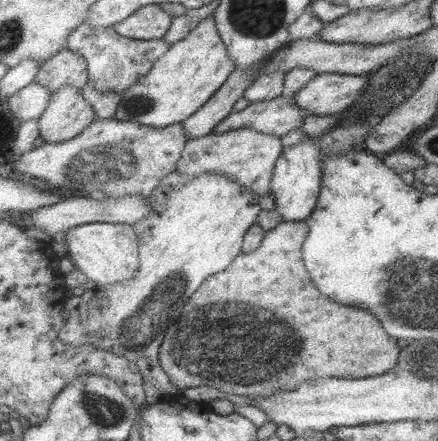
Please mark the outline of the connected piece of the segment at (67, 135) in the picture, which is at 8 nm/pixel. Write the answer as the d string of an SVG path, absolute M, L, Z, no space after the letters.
M72 84L63 85L52 94L47 110L40 116L41 139L44 143L60 143L77 137L93 122L94 110L83 97L81 89Z

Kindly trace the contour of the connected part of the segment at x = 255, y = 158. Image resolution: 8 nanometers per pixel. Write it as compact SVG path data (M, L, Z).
M252 129L229 130L224 134L209 134L187 140L173 171L190 177L201 173L225 175L263 196L270 192L272 170L283 149L280 138L269 134L257 133Z

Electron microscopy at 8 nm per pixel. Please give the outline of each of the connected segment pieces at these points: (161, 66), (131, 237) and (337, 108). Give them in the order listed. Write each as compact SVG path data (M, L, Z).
M212 16L203 18L183 39L169 45L165 52L142 76L139 81L131 85L126 92L120 94L120 99L112 118L135 122L139 125L151 126L152 128L164 128L176 123L181 123L189 118L218 88L222 82L233 72L235 66L229 58L223 41L215 28Z
M91 222L79 224L64 235L68 244L68 258L73 268L91 280L96 288L113 286L137 275L140 269L139 240L132 225Z
M317 73L291 97L307 115L337 114L356 100L365 85L366 75Z

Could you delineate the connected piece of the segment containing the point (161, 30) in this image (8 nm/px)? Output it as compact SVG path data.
M146 5L112 28L116 34L129 39L161 39L169 29L172 17L159 5Z

